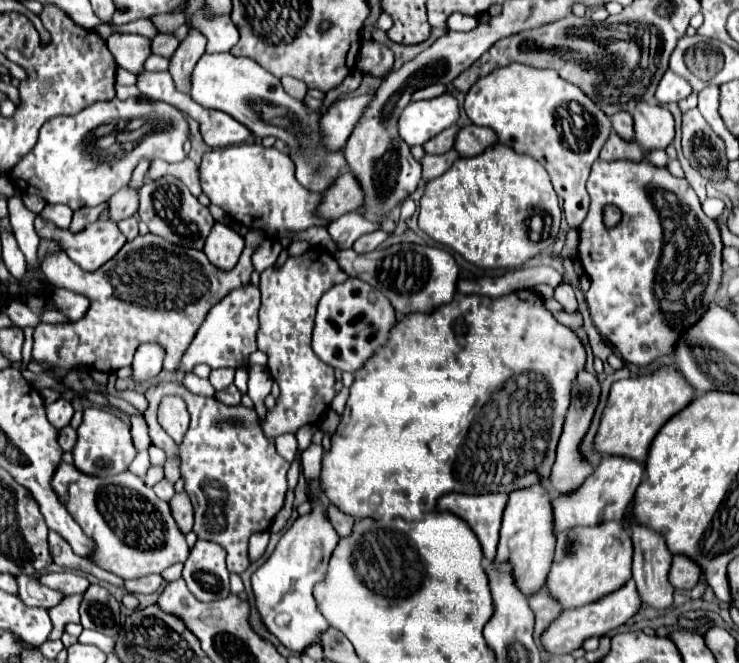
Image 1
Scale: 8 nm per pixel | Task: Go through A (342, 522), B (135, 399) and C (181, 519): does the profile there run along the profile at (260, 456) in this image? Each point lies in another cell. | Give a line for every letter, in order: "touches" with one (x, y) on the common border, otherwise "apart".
A: apart
B: touches (147, 402)
C: touches (192, 507)

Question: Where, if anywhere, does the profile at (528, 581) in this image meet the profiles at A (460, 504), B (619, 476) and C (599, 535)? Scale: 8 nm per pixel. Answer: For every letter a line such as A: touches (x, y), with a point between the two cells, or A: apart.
A: touches (500, 527)
B: touches (553, 516)
C: touches (552, 558)

